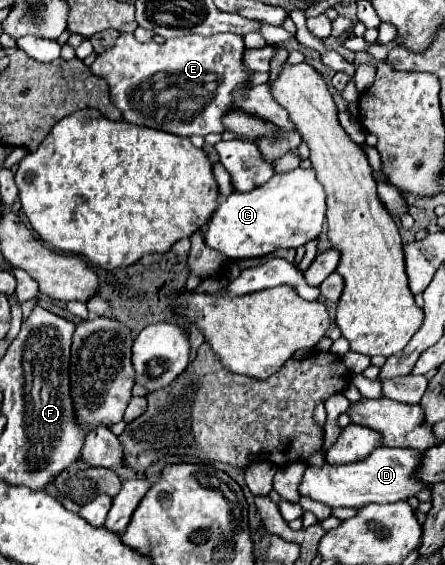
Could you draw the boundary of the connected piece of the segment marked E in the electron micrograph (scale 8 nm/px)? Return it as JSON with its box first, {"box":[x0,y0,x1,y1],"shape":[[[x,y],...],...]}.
{"box":[91,33,247,137],"shape":[[[121,33],[115,41],[115,47],[97,55],[91,71],[109,81],[111,99],[123,111],[125,121],[133,125],[161,129],[181,137],[205,137],[207,133],[225,131],[221,117],[227,113],[227,109],[235,107],[235,103],[231,101],[231,89],[247,85],[247,71],[241,63],[243,49],[243,37],[237,33],[217,33],[211,37],[177,37],[167,39],[163,45],[155,41],[139,43],[131,33]]]}

